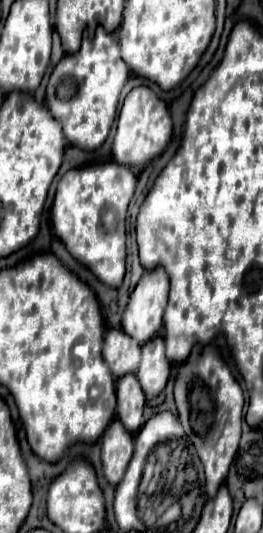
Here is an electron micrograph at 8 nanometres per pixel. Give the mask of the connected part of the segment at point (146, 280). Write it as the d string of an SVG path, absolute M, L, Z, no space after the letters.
M163 268L145 270L137 288L131 292L127 310L123 314L123 330L137 340L137 344L145 344L155 338L163 326L163 312L167 306L169 280Z

